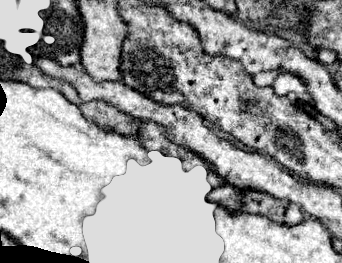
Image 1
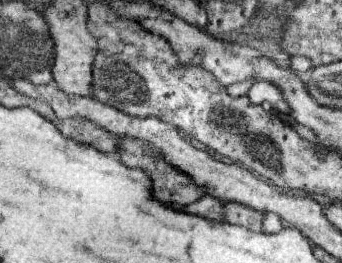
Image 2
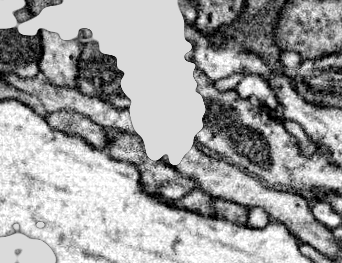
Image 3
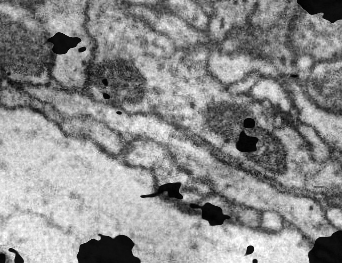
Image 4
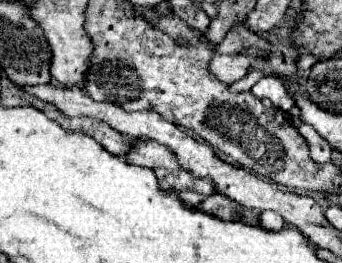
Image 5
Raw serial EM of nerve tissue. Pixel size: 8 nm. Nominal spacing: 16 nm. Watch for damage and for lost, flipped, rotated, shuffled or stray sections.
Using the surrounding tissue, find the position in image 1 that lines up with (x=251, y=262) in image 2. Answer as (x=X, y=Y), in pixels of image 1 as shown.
(x=270, y=252)

